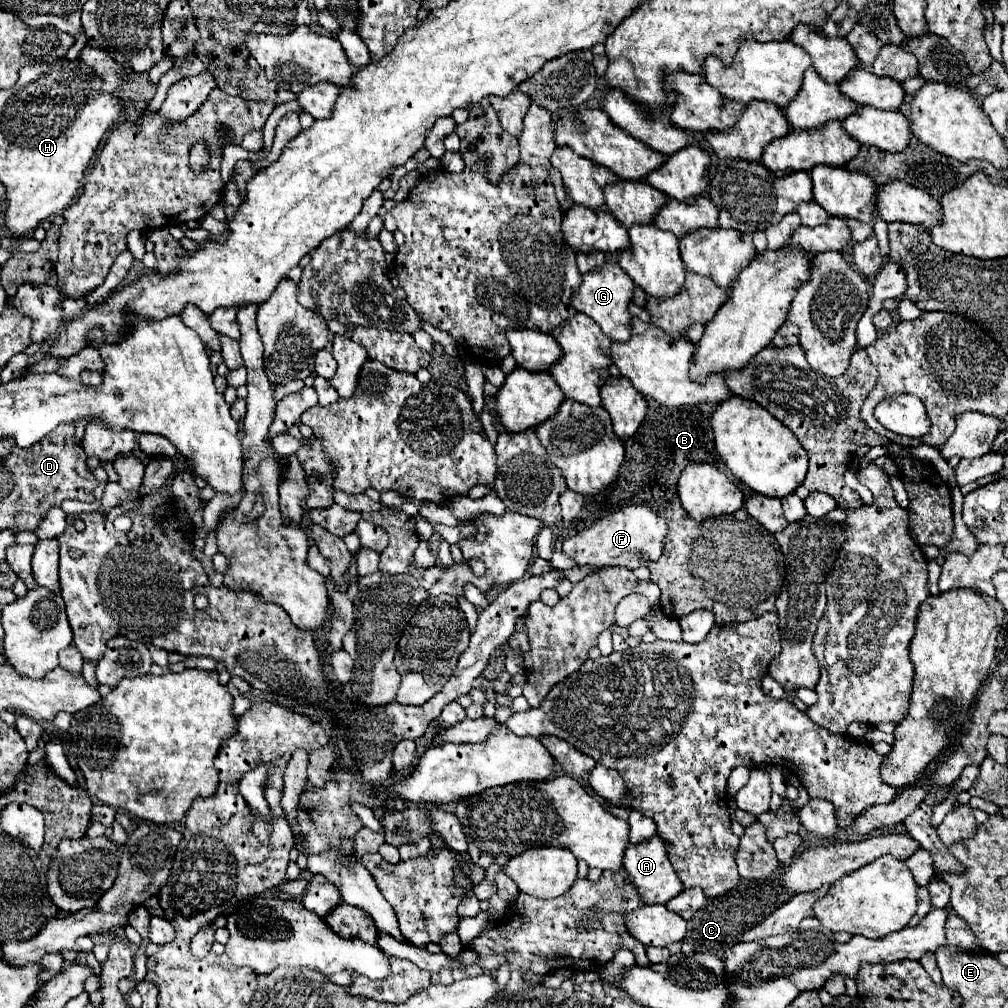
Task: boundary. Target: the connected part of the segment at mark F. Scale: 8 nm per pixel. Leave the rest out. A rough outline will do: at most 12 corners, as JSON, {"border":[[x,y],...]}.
{"border":[[624,506],[568,538],[578,566],[638,568],[662,554],[666,522]]}

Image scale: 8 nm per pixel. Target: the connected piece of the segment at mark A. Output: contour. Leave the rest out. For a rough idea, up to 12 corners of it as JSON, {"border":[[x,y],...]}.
{"border":[[660,836],[624,850],[626,882],[644,904],[684,890]]}

